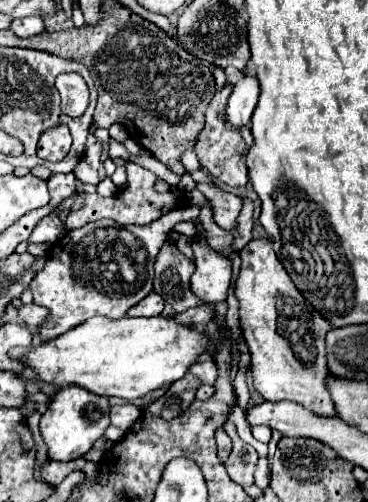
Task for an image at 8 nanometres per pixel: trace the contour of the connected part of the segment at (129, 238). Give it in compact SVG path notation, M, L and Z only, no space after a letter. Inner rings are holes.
M188 206L168 212L160 220L144 226L120 226L114 220L98 220L82 228L68 230L52 246L44 268L30 284L34 304L50 310L50 316L38 328L40 338L44 342L54 340L98 314L108 318L122 318L126 312L128 316L160 316L164 300L152 292L154 260L172 226L182 220L196 220L198 214L198 206Z

